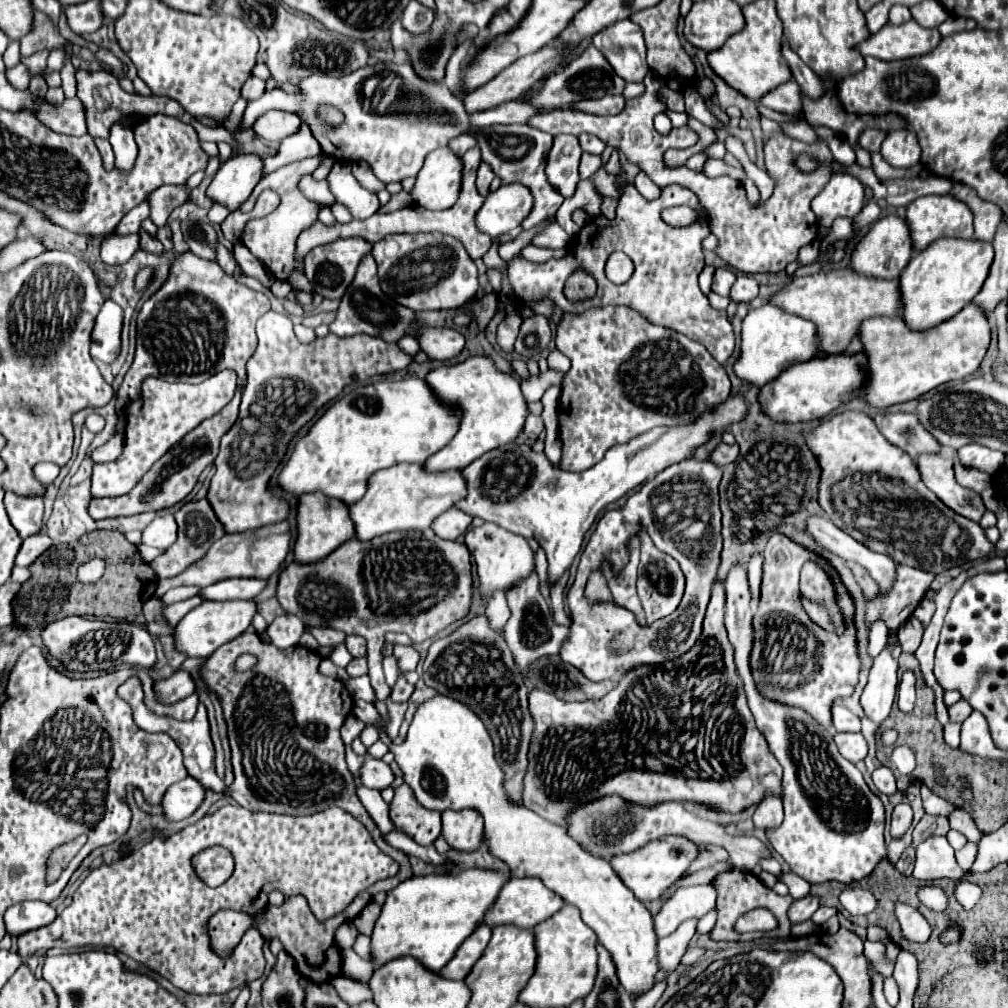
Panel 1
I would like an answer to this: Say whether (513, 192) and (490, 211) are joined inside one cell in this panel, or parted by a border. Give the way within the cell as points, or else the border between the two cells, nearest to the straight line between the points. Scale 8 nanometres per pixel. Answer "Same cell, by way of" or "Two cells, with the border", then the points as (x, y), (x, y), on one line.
Same cell, by way of (501, 204)

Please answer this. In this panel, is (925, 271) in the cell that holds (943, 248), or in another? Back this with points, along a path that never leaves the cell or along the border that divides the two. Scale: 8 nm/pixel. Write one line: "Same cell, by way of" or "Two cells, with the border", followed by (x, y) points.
Same cell, by way of (925, 267)

